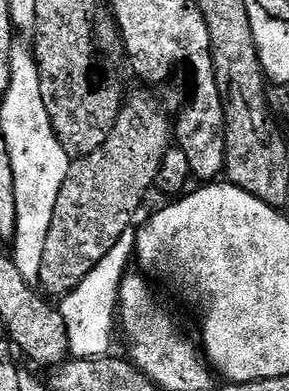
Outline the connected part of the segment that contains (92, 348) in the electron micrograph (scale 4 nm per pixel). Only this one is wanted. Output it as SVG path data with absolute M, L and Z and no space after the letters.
M134 228L127 229L113 243L113 248L107 252L105 259L77 283L73 292L68 293L61 301L61 312L65 319L65 331L69 339L69 353L72 358L93 359L94 357L106 357L112 352L111 332L117 329L117 310L119 308L119 288L123 278L129 272L135 256L135 235Z

